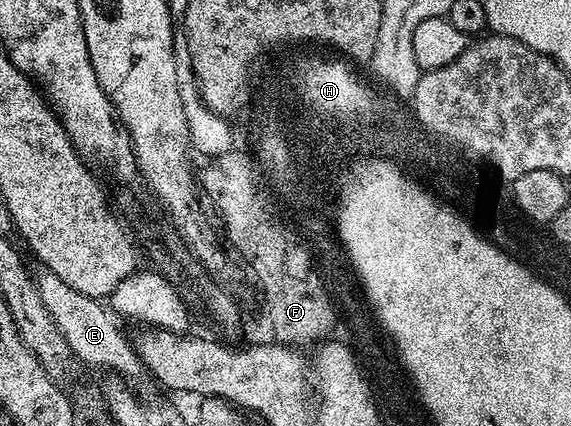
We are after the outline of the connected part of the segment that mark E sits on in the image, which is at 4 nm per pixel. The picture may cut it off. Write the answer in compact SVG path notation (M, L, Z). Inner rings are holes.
M47 269L40 273L35 276L38 293L54 317L54 323L58 329L62 329L62 335L66 337L73 356L92 367L101 367L104 371L117 371L120 375L141 374L140 358L136 355L133 340L124 336L120 328L121 320L101 300L86 297L86 293L78 293L78 289L62 281L58 273Z

